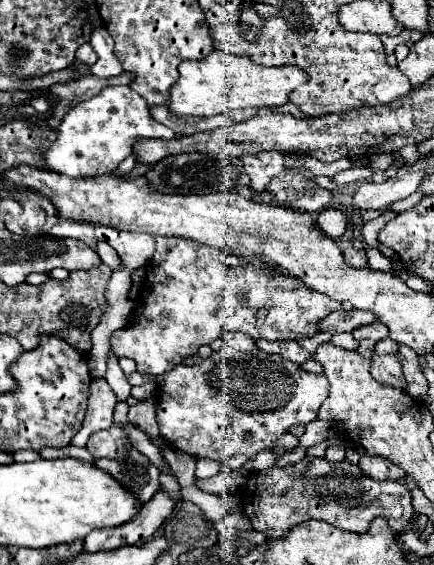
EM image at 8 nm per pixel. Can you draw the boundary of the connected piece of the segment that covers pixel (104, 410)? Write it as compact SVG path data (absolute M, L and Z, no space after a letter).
M105 380L91 382L91 394L89 394L89 406L87 406L85 422L83 422L81 430L73 436L71 444L73 446L85 446L91 432L103 428L101 422L111 420L115 404L117 404L117 396L115 396L115 392L109 388L109 384Z

